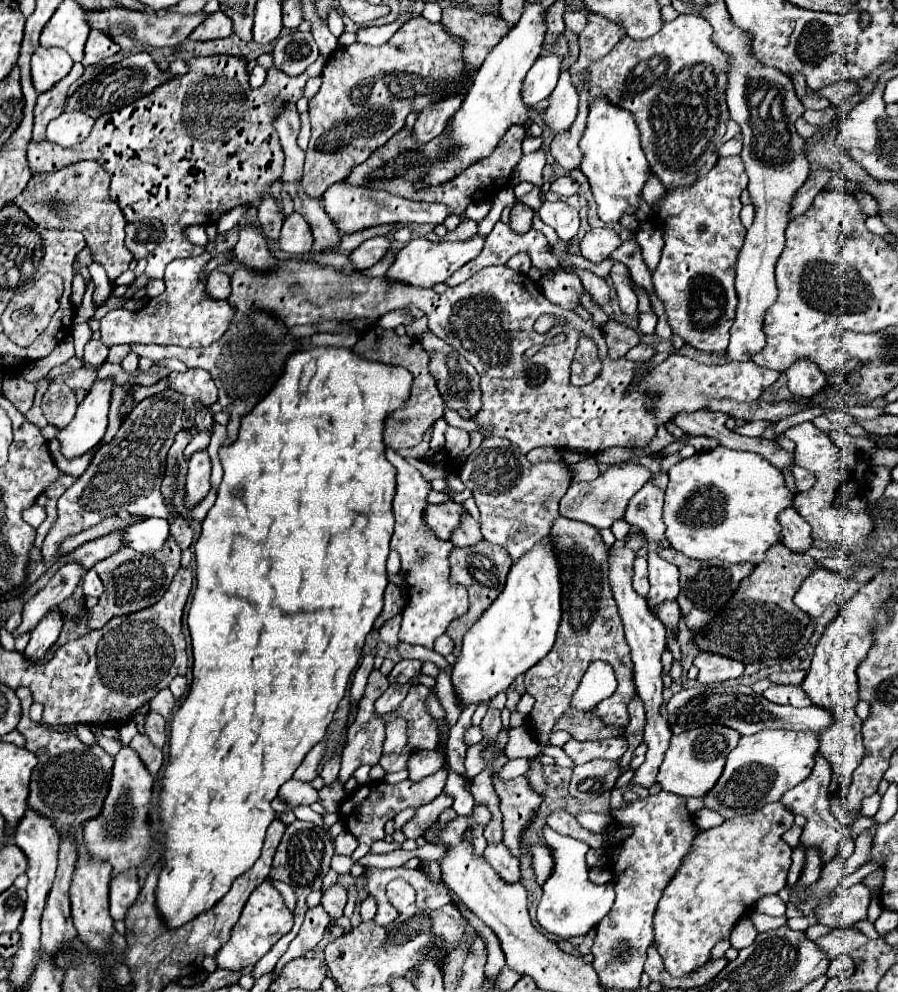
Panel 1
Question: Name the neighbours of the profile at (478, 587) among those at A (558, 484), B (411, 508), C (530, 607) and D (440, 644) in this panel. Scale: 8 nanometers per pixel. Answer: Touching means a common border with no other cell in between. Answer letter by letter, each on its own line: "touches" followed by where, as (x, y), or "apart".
A: touches (501, 546)
B: touches (459, 584)
C: touches (485, 609)
D: touches (451, 640)

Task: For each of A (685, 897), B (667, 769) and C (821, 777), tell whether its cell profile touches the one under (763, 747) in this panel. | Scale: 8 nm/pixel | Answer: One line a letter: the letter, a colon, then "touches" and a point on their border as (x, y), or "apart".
A: touches (753, 811)
B: touches (724, 766)
C: touches (802, 780)

